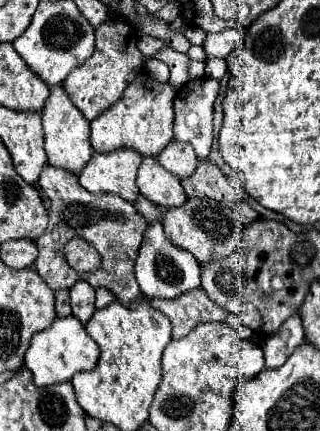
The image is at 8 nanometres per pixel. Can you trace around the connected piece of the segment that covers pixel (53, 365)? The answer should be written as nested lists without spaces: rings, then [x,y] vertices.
[[[70,315],[64,319],[54,319],[54,323],[48,329],[32,337],[30,349],[26,351],[24,367],[32,371],[34,383],[42,387],[42,385],[52,385],[60,381],[70,381],[74,373],[80,373],[80,371],[92,371],[98,363],[98,355],[100,351],[94,339],[86,333],[84,325],[74,315]]]

